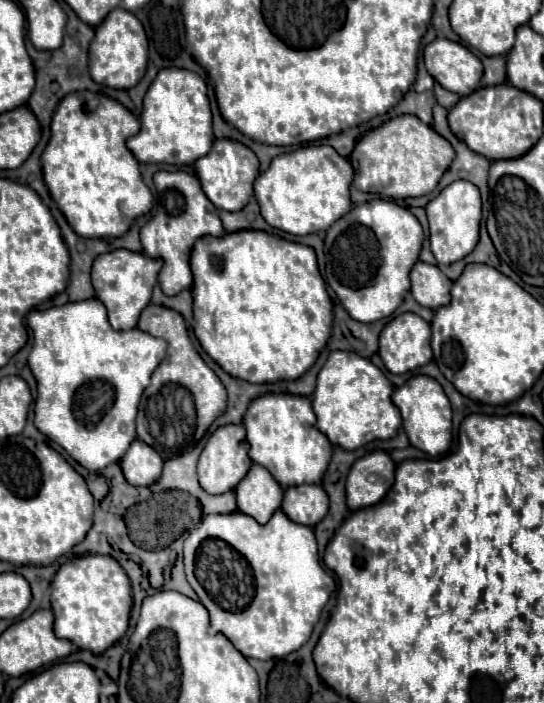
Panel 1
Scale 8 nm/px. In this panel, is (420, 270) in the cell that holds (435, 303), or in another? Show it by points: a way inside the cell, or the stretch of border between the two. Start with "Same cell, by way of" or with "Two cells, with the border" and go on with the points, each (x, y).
Same cell, by way of (436, 301), (433, 283)

